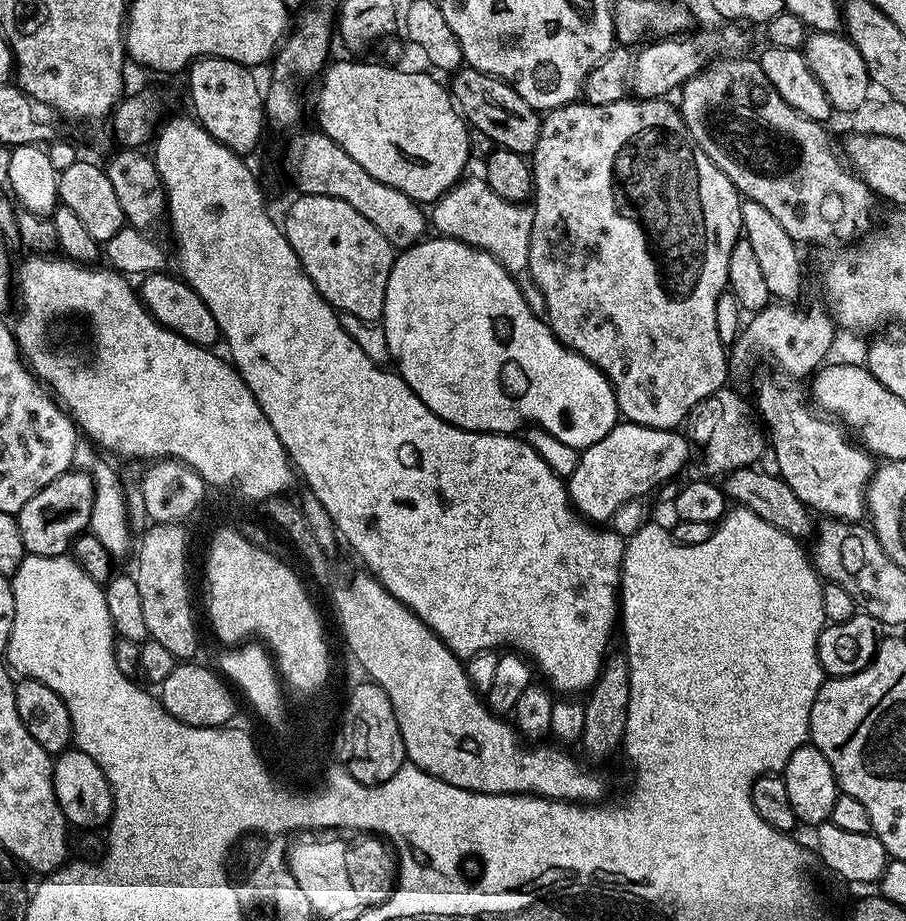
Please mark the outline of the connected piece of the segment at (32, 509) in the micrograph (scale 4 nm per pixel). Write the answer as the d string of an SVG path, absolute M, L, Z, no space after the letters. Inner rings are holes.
M69 470L63 472L50 486L38 490L26 506L18 514L20 529L22 530L22 542L25 553L29 556L63 556L71 549L72 541L81 535L90 525L90 514L94 510L94 482L86 472Z

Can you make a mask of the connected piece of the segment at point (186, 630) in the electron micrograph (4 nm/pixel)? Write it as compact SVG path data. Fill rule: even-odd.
M152 524L140 540L140 557L134 575L142 597L146 630L154 642L166 646L177 661L193 659L200 636L196 633L196 616L188 601L188 536L180 524Z

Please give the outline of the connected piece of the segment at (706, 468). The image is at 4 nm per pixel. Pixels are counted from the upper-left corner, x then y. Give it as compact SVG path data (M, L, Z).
M732 386L720 388L710 398L699 400L686 421L691 443L700 447L700 468L705 477L723 478L739 468L759 465L766 456L766 429L753 401L739 396Z

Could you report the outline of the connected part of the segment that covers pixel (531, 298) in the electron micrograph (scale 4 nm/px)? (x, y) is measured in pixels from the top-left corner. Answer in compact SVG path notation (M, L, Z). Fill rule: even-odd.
M470 176L461 178L451 190L434 201L430 208L431 227L433 224L439 235L460 240L495 258L512 275L518 290L522 290L526 306L530 306L536 316L543 317L546 313L546 302L540 297L540 289L528 273L530 238L534 226L532 208L527 203L506 202L495 190L490 190L487 179L480 177L479 180L476 176Z

